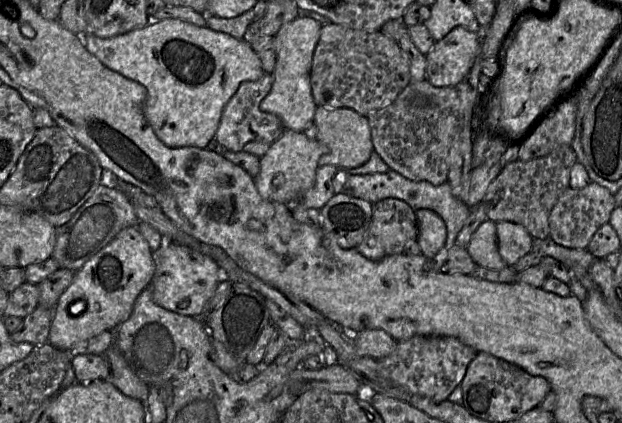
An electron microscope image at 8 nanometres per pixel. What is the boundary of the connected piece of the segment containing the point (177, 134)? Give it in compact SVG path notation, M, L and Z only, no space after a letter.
M165 19L150 22L143 28L111 38L100 38L92 32L81 36L87 51L106 67L134 80L147 89L144 115L158 139L170 148L198 147L206 149L215 139L224 107L243 82L256 81L265 75L261 60L243 40L181 21Z

